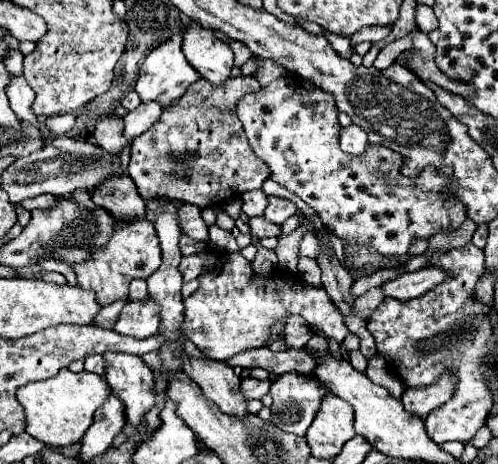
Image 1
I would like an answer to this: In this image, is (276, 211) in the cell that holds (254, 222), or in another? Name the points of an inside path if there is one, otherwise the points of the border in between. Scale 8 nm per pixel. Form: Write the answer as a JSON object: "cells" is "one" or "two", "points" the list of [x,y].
{"cells":"two","points":[[264,216],[265,219],[268,219],[273,223],[282,225]]}

